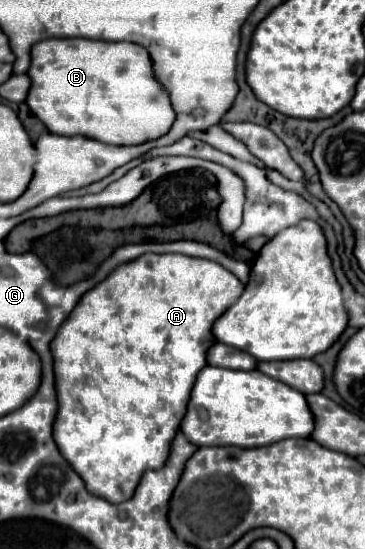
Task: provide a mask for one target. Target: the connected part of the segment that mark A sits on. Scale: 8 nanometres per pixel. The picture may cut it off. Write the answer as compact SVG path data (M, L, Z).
M142 254L132 262L120 264L116 270L112 270L112 274L106 280L96 284L92 290L88 290L78 300L78 304L68 314L68 318L62 322L62 326L58 328L58 334L50 342L50 350L52 350L52 358L54 358L56 398L58 398L58 410L56 410L56 418L54 418L52 436L54 436L54 442L60 450L60 454L68 460L72 470L84 480L86 490L90 494L100 496L112 504L120 504L134 494L134 488L144 470L156 470L164 464L164 460L168 456L170 440L182 420L196 374L200 372L200 368L206 366L206 348L210 348L214 344L214 336L210 332L212 324L236 300L236 296L240 296L242 290L244 290L244 284L230 270L226 270L222 264L218 264L214 260L192 258L192 256L184 256L184 254Z

